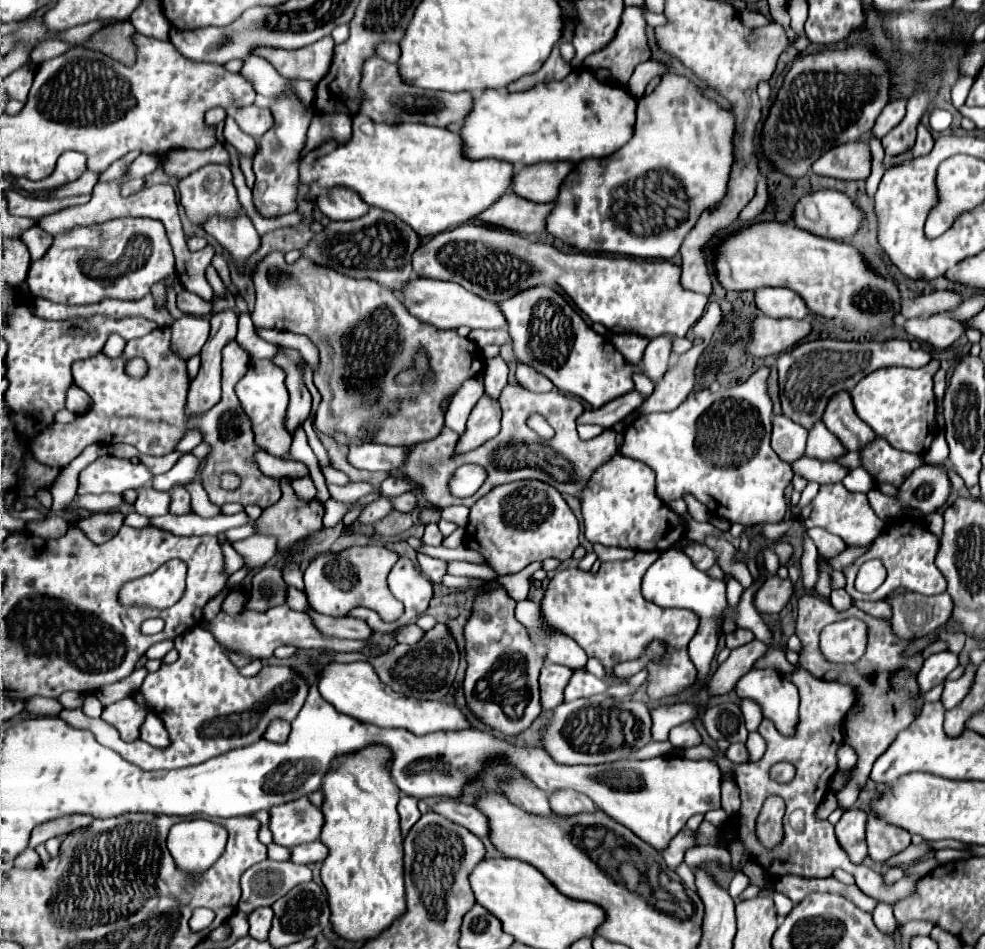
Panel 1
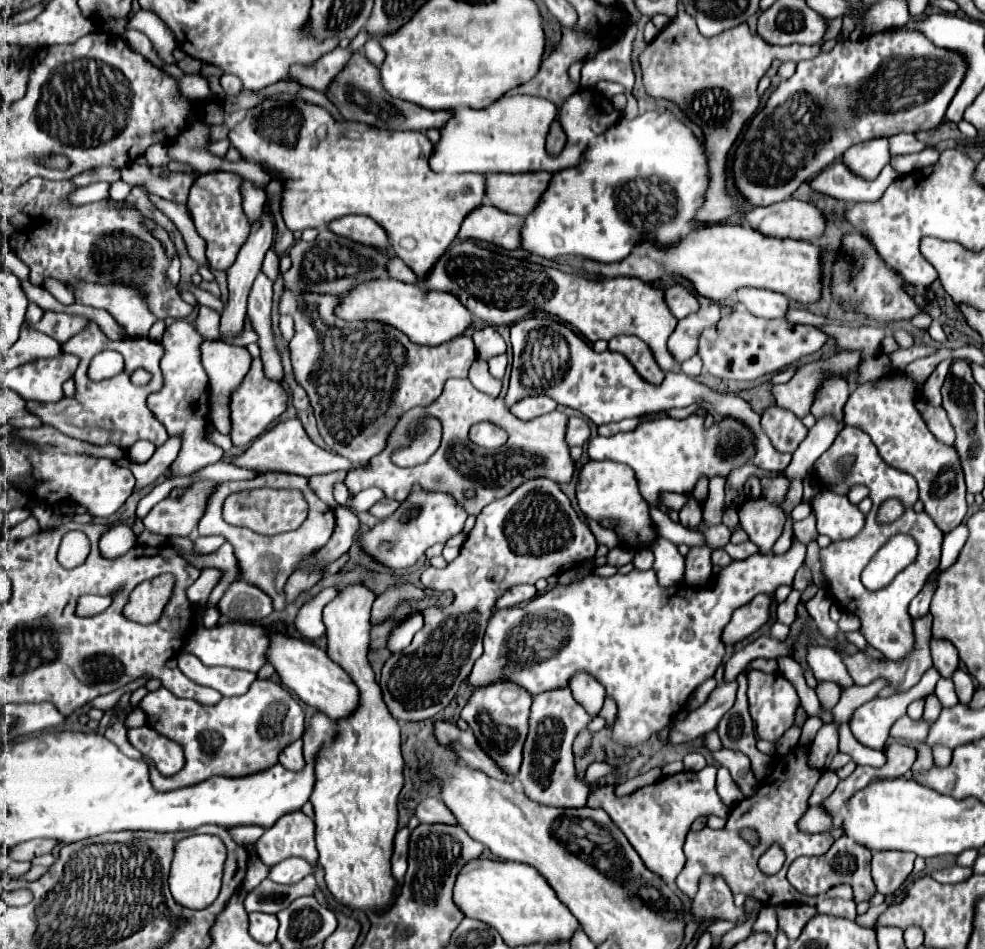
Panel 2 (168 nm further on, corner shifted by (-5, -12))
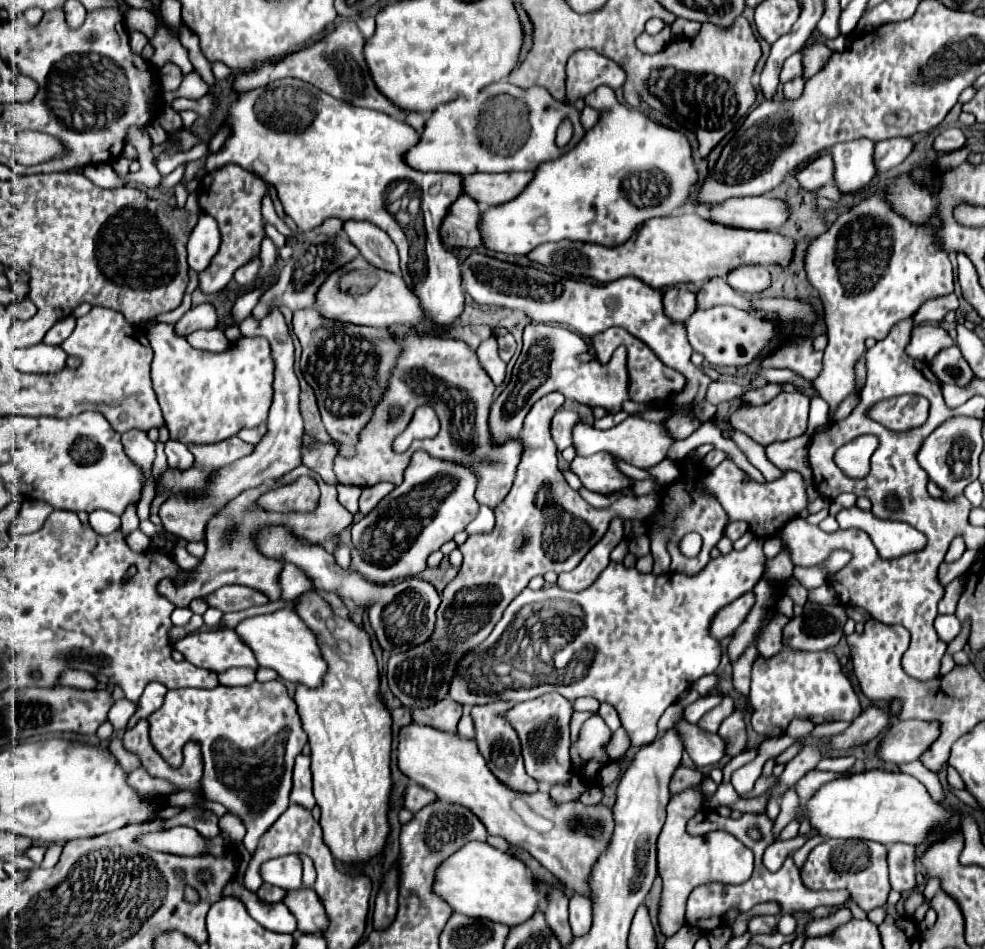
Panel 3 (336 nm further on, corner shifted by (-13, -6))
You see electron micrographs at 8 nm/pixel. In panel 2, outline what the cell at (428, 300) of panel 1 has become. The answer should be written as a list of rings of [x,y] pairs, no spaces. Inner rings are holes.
[[[376,279],[366,285],[358,285],[342,299],[336,313],[346,321],[376,319],[390,323],[392,327],[406,333],[412,341],[418,341],[422,345],[440,345],[444,341],[450,341],[466,333],[476,321],[474,315],[452,293],[428,291],[424,287],[410,285],[398,279]]]

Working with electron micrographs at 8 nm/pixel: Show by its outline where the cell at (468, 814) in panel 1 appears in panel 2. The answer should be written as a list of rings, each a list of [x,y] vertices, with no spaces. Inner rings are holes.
[[[426,797],[418,809],[416,809],[416,817],[422,823],[446,823],[446,825],[458,825],[458,819],[454,817],[454,813],[450,813],[450,809],[446,809],[442,799],[436,797]]]

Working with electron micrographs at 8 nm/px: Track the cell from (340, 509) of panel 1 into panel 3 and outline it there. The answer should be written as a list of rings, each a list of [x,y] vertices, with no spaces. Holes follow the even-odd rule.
[[[378,483],[378,485],[372,485],[372,487],[364,487],[362,495],[360,495],[360,513],[362,515],[370,513],[378,505],[378,501],[382,497],[386,497],[392,489],[394,489],[392,483]]]

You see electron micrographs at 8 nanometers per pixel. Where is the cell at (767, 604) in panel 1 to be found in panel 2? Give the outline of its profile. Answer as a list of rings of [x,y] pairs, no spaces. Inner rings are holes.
[[[758,595],[754,597],[748,605],[744,605],[742,609],[736,609],[730,623],[726,625],[722,639],[726,645],[734,645],[746,637],[750,637],[752,633],[760,631],[772,617],[772,597],[770,595]]]

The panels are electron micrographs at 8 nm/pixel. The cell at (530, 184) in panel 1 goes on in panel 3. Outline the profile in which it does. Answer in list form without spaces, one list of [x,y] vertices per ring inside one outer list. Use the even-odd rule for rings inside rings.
[[[532,171],[522,173],[474,173],[464,175],[462,191],[470,195],[476,203],[502,205],[518,197],[524,187],[532,181]]]

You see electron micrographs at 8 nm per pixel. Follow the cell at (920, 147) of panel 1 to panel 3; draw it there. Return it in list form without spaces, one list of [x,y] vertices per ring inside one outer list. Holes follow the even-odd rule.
[[[894,137],[886,141],[878,141],[874,147],[874,167],[880,173],[886,173],[900,165],[912,151],[912,141],[906,137]]]

